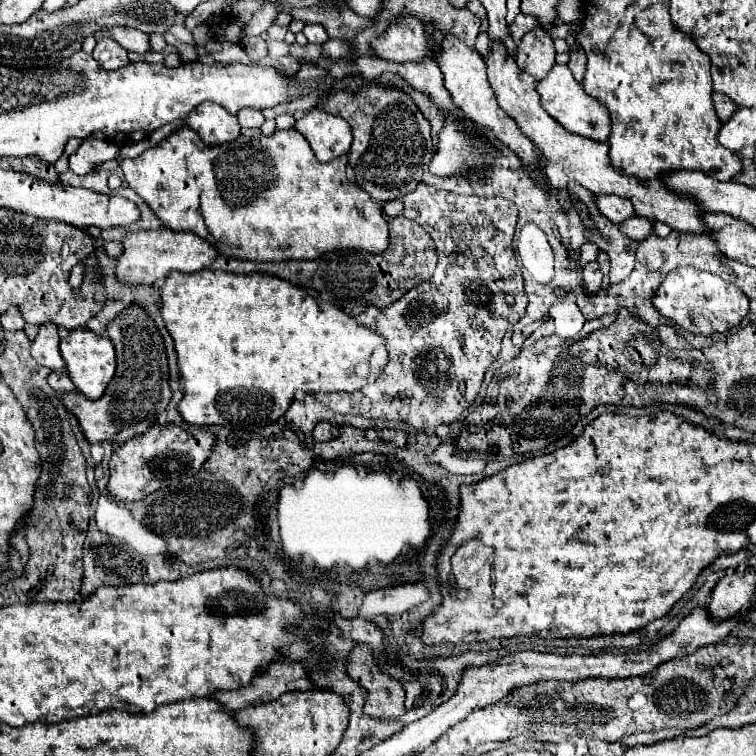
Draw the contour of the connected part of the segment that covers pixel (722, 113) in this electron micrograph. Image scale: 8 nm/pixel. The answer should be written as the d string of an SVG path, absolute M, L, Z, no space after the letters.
M714 93L714 95L712 95L712 99L714 99L714 109L716 109L718 119L720 119L722 123L724 123L724 121L728 121L728 119L732 117L732 113L736 111L734 101L732 101L730 97L726 97L726 95L720 95L720 93Z

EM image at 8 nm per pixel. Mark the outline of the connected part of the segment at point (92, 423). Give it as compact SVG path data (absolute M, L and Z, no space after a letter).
M126 309L108 325L106 333L116 349L116 373L106 393L96 401L88 401L78 391L72 391L62 395L62 403L66 411L78 419L88 443L120 445L136 435L142 435L156 423L156 417L166 409L172 391L168 387L168 361L164 341L144 309Z

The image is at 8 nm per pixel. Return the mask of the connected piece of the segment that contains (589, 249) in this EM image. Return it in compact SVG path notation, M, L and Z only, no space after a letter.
M584 243L580 247L580 263L582 265L586 265L590 261L596 261L596 257L598 257L598 247L594 243Z

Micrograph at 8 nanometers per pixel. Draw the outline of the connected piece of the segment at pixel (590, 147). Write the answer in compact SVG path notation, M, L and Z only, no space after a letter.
M494 43L490 47L486 65L488 65L488 81L496 93L500 109L504 109L506 115L514 119L514 123L520 127L520 131L524 131L524 135L528 139L532 139L532 143L542 151L542 155L550 163L560 161L564 165L564 173L568 177L576 179L582 187L586 187L594 195L602 193L602 195L618 195L618 197L630 199L636 215L642 215L650 221L662 221L676 231L706 233L706 227L700 221L702 209L694 201L690 201L686 197L678 197L670 191L668 191L668 199L666 199L666 187L658 179L650 179L650 181L636 179L632 175L624 175L622 171L616 171L616 167L612 167L612 159L608 159L608 143L596 143L592 139L572 135L564 127L560 127L560 123L556 123L540 105L540 95L536 91L538 81L532 79L532 75L520 71L514 59L506 59L506 51L502 45Z

